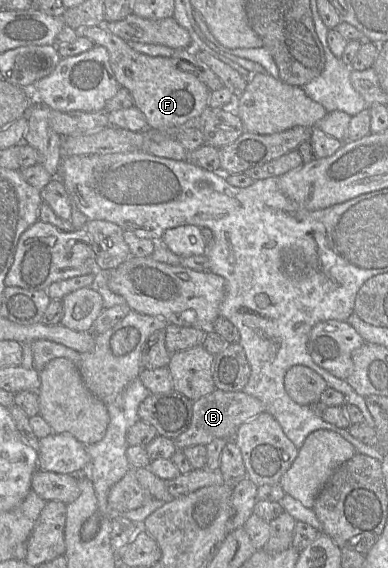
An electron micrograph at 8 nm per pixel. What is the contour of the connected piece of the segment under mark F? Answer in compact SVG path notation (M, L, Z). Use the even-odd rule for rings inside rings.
M103 25L77 30L95 45L103 46L109 54L109 63L120 87L127 89L136 106L144 115L147 128L155 131L175 131L189 119L198 117L207 107L209 88L194 73L177 67L171 57L149 56L132 49L124 39L109 32Z

